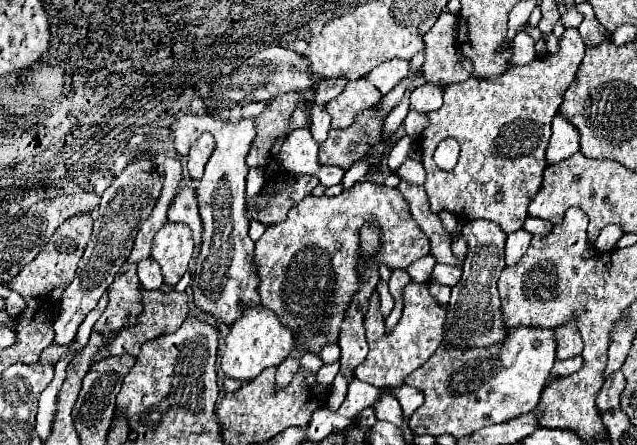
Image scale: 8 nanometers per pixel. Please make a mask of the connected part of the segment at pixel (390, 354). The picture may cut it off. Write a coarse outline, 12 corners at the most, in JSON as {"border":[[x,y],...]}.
{"border":[[428,283],[402,291],[402,317],[384,335],[380,295],[368,299],[368,355],[354,377],[398,387],[446,333],[448,305]]}

